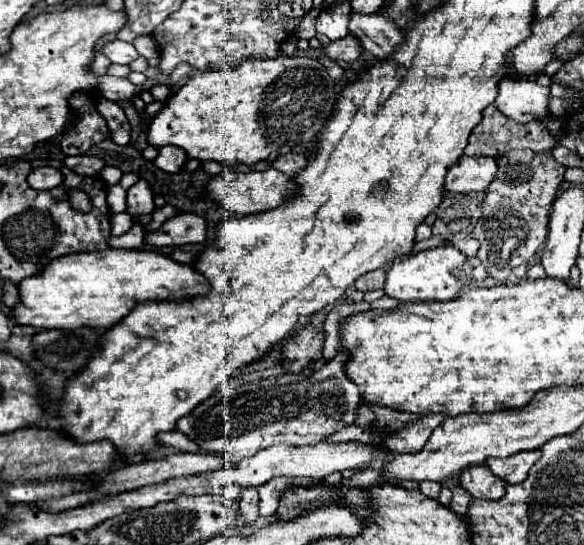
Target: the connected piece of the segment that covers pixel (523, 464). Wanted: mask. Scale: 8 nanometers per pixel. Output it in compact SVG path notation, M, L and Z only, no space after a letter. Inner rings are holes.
M519 452L515 456L509 456L509 458L503 458L503 460L499 460L499 458L487 460L487 466L501 480L505 480L509 484L519 484L519 482L523 482L527 478L529 468L539 458L541 458L541 452Z

